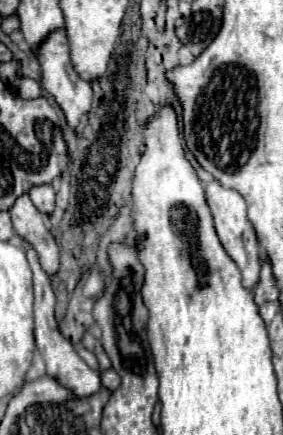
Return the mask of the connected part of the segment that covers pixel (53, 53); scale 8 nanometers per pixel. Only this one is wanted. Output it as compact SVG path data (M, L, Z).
M54 31L52 35L48 35L48 39L38 47L38 61L42 67L42 87L54 95L56 103L60 105L60 109L66 115L68 125L76 131L82 117L92 109L92 87L88 81L82 81L80 75L74 71L72 61L70 61L70 47L68 47L68 37L66 31Z

